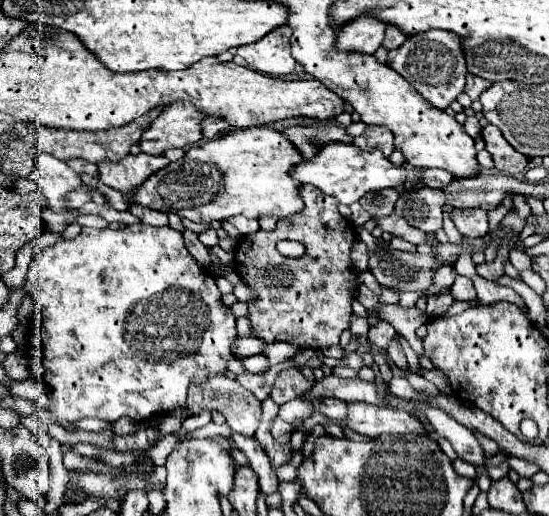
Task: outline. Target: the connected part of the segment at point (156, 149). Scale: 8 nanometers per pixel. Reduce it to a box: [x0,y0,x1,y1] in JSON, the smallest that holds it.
[139,102,205,156]

